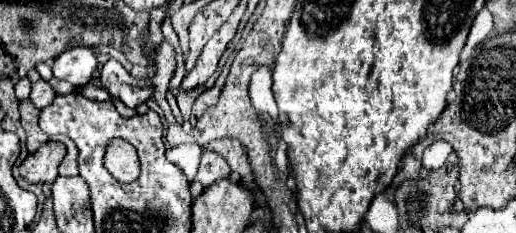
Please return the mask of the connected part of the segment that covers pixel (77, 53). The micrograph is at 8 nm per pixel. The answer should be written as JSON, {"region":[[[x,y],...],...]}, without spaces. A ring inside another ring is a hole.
{"region":[[[77,46],[77,48],[65,50],[61,56],[55,58],[53,76],[79,88],[91,80],[91,74],[95,68],[97,68],[95,52],[91,48]]]}

